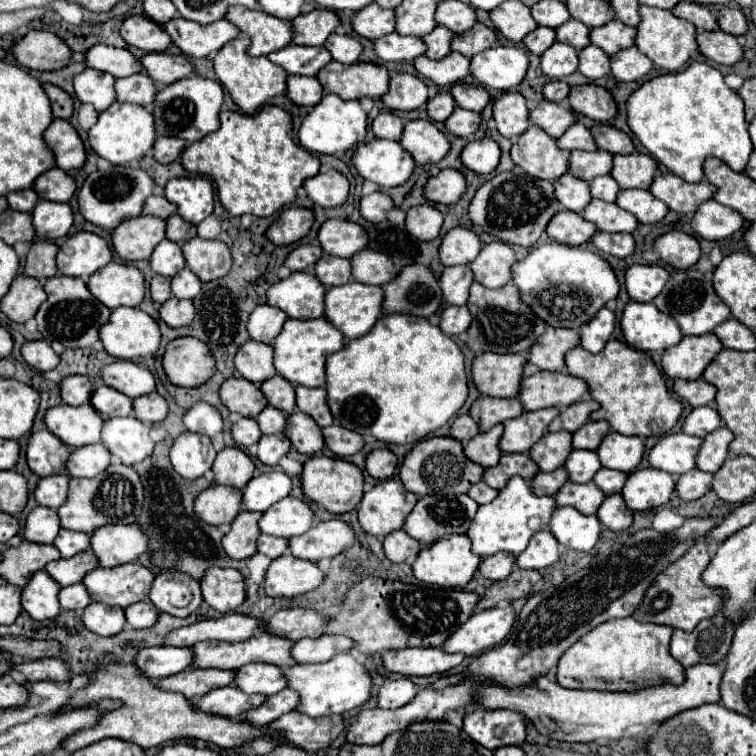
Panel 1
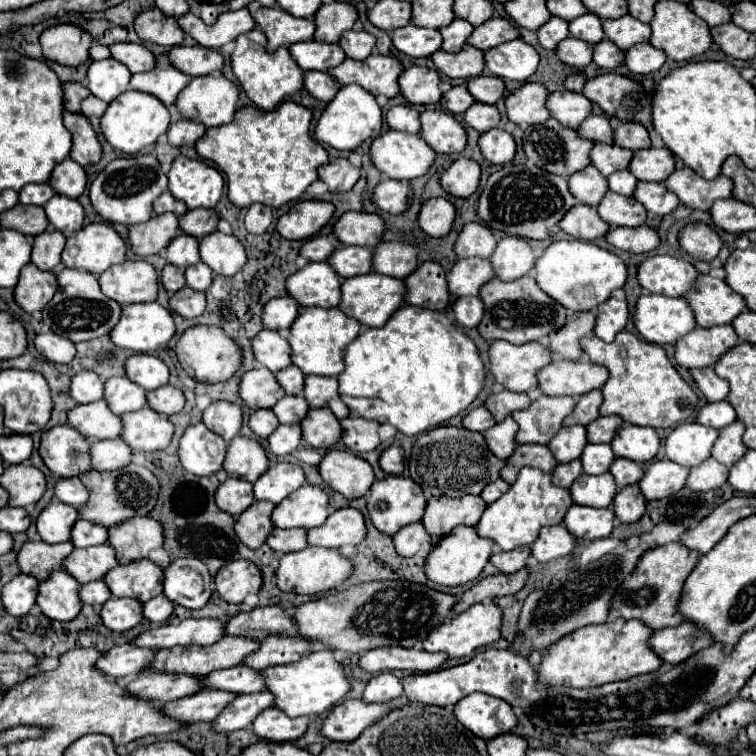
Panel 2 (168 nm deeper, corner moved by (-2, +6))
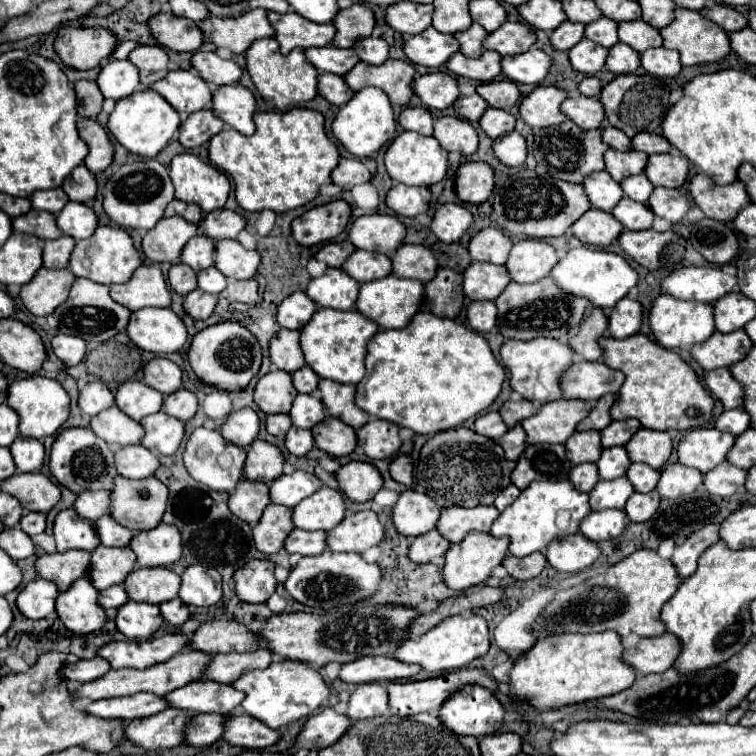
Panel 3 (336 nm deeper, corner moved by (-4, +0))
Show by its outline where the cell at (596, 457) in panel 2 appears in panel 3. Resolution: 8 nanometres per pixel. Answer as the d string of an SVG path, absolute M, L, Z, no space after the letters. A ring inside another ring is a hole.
M609 447L603 449L601 459L597 461L599 467L599 477L601 479L617 479L627 473L631 465L631 459L623 447Z

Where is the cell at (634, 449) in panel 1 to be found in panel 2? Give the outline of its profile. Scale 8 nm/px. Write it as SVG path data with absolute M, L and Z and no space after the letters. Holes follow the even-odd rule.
M625 425L615 435L615 441L611 441L615 457L625 457L631 461L647 463L651 461L659 451L659 435L651 427L637 427L637 425Z

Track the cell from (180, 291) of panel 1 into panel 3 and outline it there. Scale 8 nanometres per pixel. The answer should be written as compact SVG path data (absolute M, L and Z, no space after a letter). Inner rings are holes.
M209 267L205 271L199 271L197 279L199 279L199 289L203 289L207 293L217 295L227 287L227 277L217 267Z

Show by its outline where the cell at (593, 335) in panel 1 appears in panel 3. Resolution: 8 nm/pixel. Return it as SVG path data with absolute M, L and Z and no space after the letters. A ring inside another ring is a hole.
M625 297L609 311L609 335L615 339L639 333L641 323L643 323L643 305L639 301Z

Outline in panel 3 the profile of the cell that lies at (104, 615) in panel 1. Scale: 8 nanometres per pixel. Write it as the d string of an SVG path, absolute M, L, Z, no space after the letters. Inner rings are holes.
M129 601L117 611L115 623L117 629L129 639L147 639L163 625L163 619L159 605Z

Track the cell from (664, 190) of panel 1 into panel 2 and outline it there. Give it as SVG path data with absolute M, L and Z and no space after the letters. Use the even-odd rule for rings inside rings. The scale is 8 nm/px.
M685 167L679 171L673 171L667 181L665 187L675 193L679 197L679 201L691 209L701 209L701 211L709 211L709 207L713 205L713 201L717 199L729 199L731 197L731 187L733 181L719 175L711 181L699 177L693 169Z

